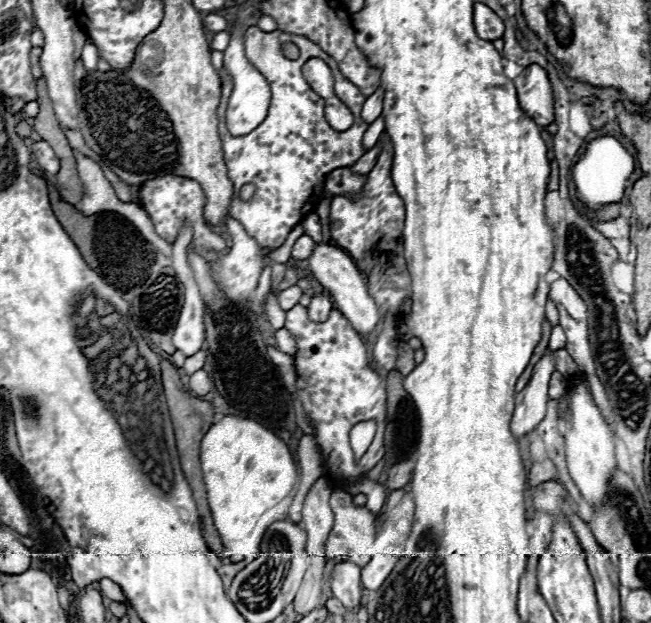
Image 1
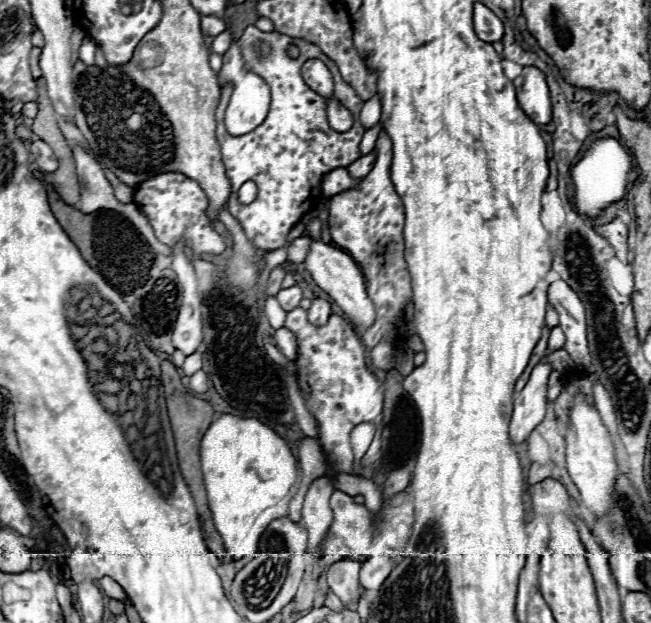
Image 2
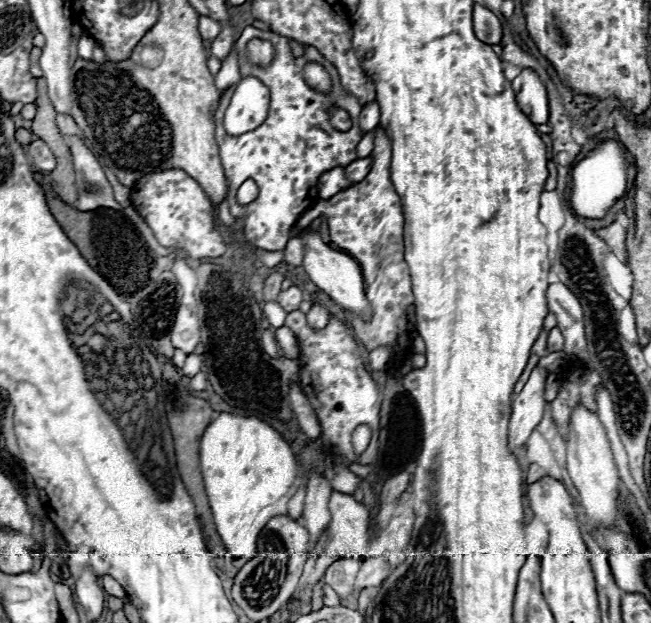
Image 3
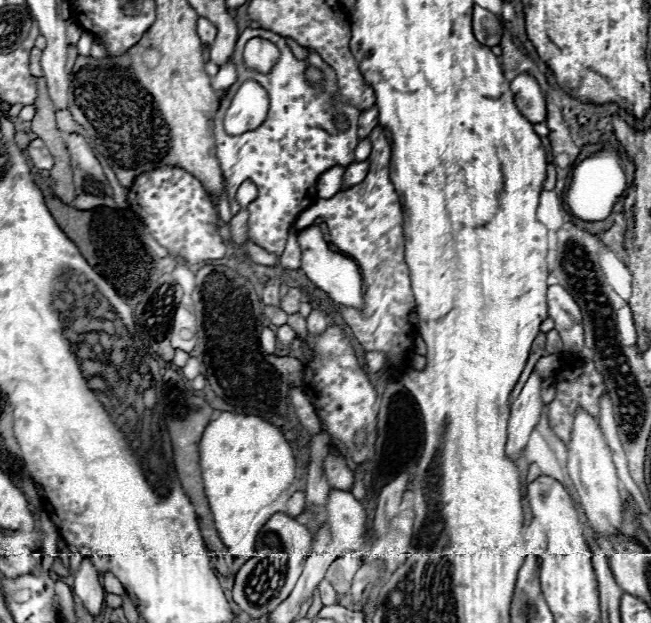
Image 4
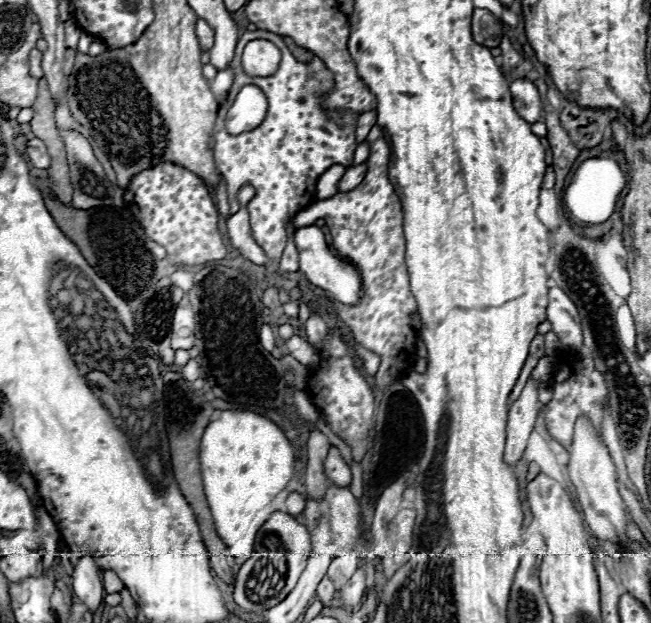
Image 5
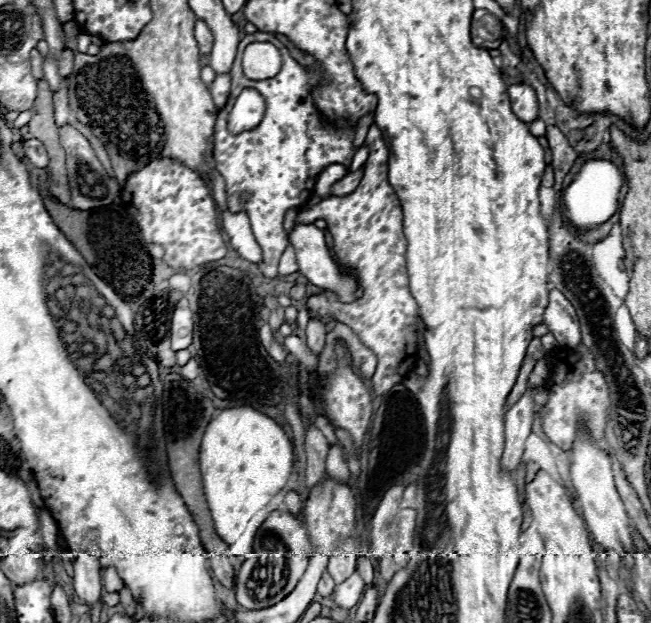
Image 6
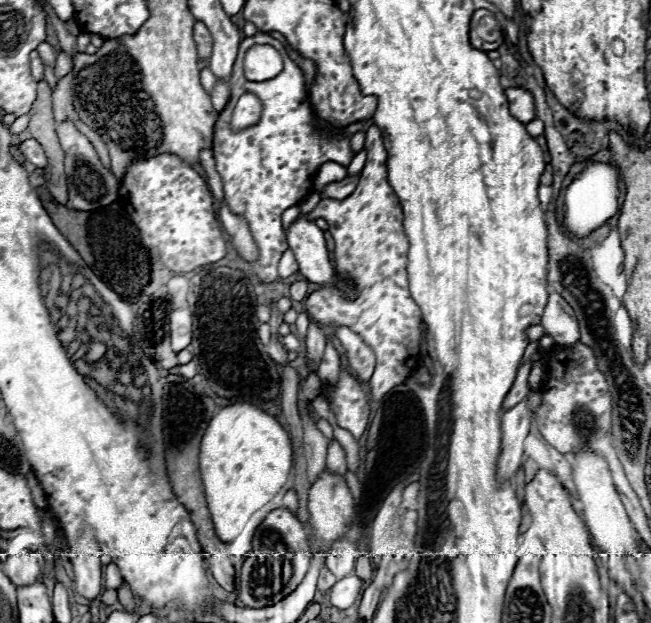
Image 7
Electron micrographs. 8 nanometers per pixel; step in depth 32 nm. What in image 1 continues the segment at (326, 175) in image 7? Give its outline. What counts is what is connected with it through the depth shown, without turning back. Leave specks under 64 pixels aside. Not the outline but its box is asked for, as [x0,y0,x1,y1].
[324,168,366,196]

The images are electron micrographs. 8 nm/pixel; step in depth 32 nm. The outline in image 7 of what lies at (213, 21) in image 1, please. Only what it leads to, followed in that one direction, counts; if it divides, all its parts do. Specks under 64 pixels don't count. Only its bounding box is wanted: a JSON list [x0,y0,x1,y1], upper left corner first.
[194,22,212,60]

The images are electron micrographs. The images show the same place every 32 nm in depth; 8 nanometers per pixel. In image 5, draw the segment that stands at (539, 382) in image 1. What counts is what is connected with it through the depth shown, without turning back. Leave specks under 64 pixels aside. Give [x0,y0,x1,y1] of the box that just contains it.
[504,380,542,466]

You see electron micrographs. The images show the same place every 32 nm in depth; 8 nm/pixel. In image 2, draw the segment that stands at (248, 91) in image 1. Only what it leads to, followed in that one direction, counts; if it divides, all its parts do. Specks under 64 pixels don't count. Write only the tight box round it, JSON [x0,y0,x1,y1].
[218,40,270,134]

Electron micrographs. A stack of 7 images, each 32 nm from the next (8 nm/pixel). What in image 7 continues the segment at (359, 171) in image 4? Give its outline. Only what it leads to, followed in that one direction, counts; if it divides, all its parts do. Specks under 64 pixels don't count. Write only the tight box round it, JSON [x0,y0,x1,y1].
[320,174,360,200]

